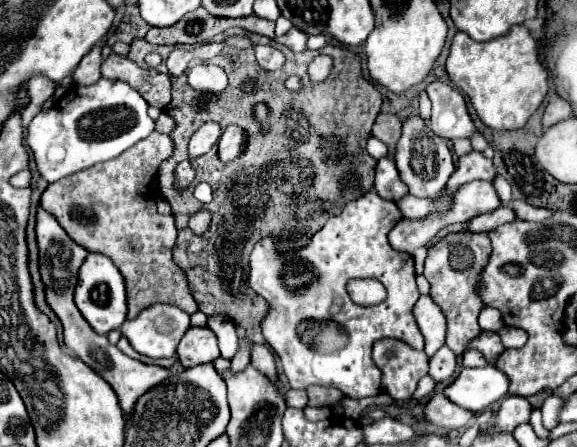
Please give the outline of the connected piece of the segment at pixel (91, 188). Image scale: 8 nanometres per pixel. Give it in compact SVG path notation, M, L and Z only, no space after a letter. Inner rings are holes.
M154 132L140 144L132 146L132 150L126 150L120 158L48 184L42 194L42 206L56 216L58 224L74 242L88 252L108 256L116 264L126 282L130 320L158 302L178 306L188 314L198 310L186 274L172 260L172 248L176 244L174 218L158 214L156 202L148 192L148 184L156 180L154 176L158 174L160 162L170 158L172 152L172 138Z

